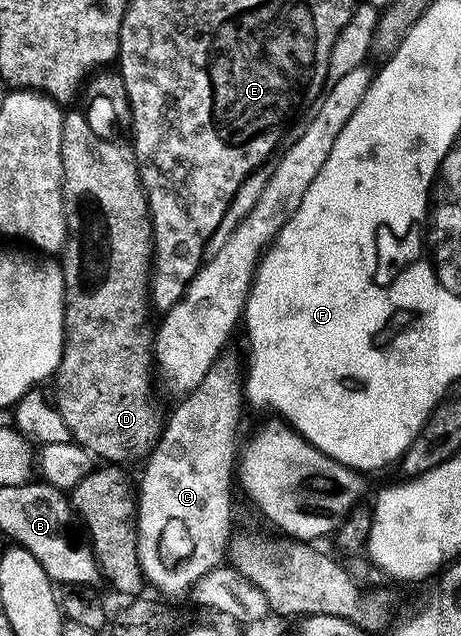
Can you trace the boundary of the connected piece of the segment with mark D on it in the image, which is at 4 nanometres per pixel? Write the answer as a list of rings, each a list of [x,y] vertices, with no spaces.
[[[64,113],[62,123],[62,195],[64,196],[64,214],[68,224],[68,241],[62,250],[62,268],[64,270],[64,350],[60,365],[54,374],[56,381],[56,399],[54,406],[61,413],[66,427],[71,433],[71,440],[87,449],[93,458],[105,457],[108,463],[124,463],[135,457],[147,458],[152,452],[156,440],[160,438],[162,413],[156,410],[156,401],[152,398],[152,375],[154,376],[153,330],[148,330],[148,282],[152,271],[152,220],[148,214],[148,200],[140,182],[140,169],[136,165],[136,155],[131,144],[119,145],[116,141],[107,141],[92,130],[92,125],[80,113]]]

